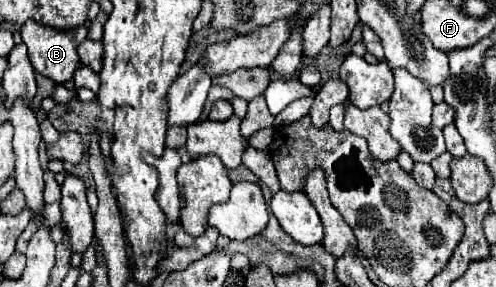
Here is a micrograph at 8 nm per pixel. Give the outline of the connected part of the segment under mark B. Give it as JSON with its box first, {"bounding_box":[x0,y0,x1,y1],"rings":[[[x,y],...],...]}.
{"bounding_box":[21,20,87,84],"rings":[[[27,20],[21,26],[21,36],[29,48],[29,60],[35,68],[35,72],[51,78],[57,84],[65,84],[73,78],[73,72],[81,64],[79,56],[77,56],[77,46],[81,44],[83,38],[87,38],[87,26],[85,24],[83,24],[83,28],[73,28],[73,32],[57,32],[55,28],[45,28],[45,26],[35,24],[33,20]]]}

